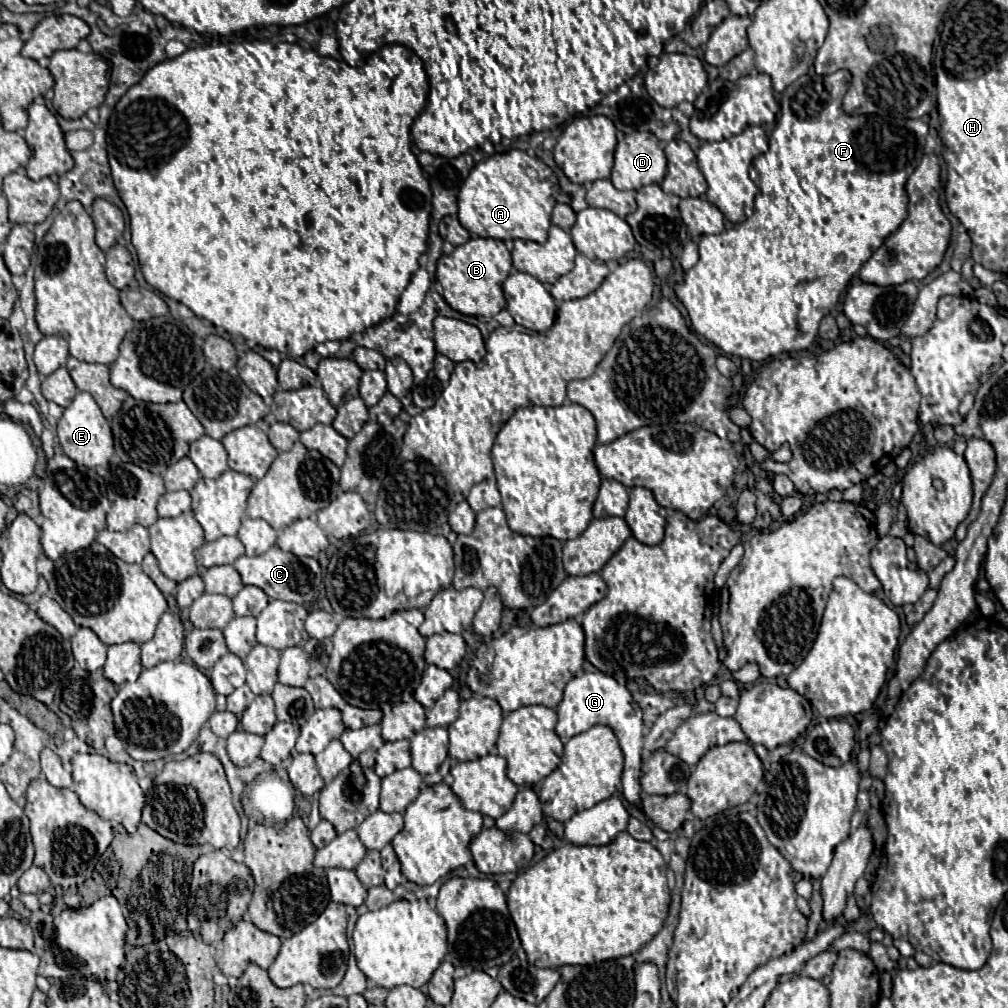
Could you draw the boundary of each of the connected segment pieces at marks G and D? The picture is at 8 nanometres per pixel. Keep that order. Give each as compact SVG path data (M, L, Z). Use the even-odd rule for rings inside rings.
M580 672L576 674L564 688L562 702L556 708L558 712L558 724L556 734L562 742L570 740L576 734L586 732L594 724L604 724L614 730L620 748L624 752L624 772L622 772L622 788L624 798L634 804L636 808L642 808L642 788L640 788L640 752L642 752L642 740L644 740L644 724L642 724L642 710L632 700L632 694L626 686L620 686L612 676L606 676L602 672Z
M632 132L618 142L610 178L618 190L638 190L646 184L660 184L664 174L666 156L652 132Z

